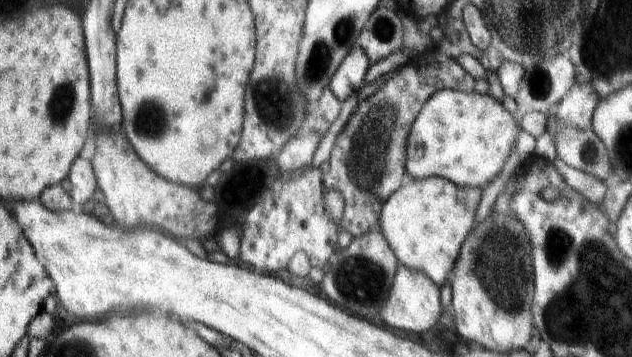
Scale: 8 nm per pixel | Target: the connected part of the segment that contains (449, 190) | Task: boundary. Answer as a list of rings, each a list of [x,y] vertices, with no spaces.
[[[441,177],[409,178],[383,203],[381,232],[397,260],[424,272],[438,287],[451,277],[462,244],[475,227],[475,211],[484,188],[460,187]]]

